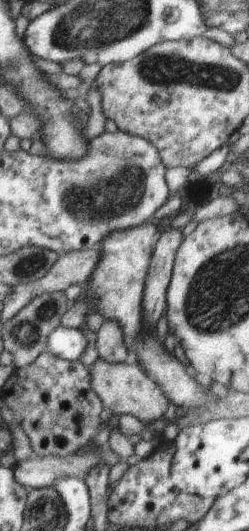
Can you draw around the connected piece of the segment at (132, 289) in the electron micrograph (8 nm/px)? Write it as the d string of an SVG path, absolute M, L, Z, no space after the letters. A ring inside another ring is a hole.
M142 222L138 226L118 228L116 232L106 234L100 240L100 258L92 270L87 283L81 285L80 297L88 303L88 307L110 322L114 320L122 329L124 346L128 352L134 354L135 362L149 376L169 402L185 410L196 410L198 406L209 402L216 402L217 398L211 393L211 382L201 378L191 371L187 364L184 366L175 355L170 358L160 344L142 328L142 294L144 282L148 274L148 260L150 260L150 244L154 236L154 226Z

